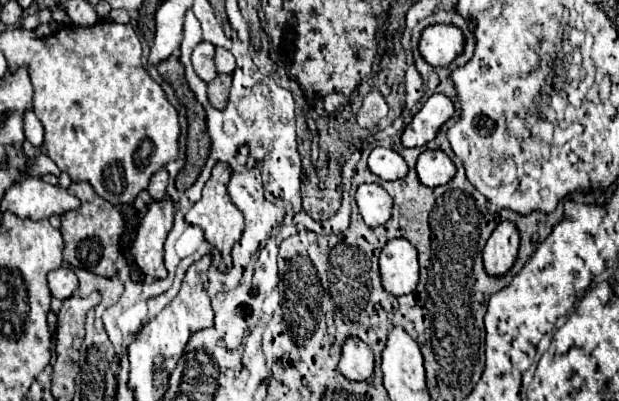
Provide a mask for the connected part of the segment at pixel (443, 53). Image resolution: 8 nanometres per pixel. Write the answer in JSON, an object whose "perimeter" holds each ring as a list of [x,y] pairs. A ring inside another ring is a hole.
{"perimeter":[[[434,24],[422,32],[420,54],[430,66],[448,66],[456,56],[464,52],[464,32],[454,24]]]}

